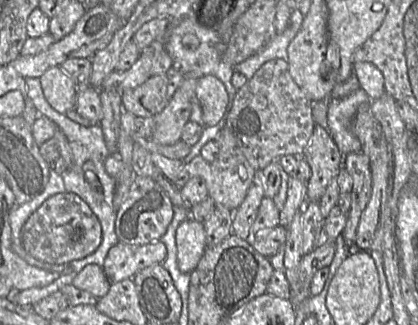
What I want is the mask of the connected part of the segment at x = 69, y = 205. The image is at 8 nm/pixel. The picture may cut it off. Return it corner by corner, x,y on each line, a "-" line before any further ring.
70,192
57,193
45,200
25,222
22,244
34,258
56,265
68,265
94,253
102,242
101,224
89,205

